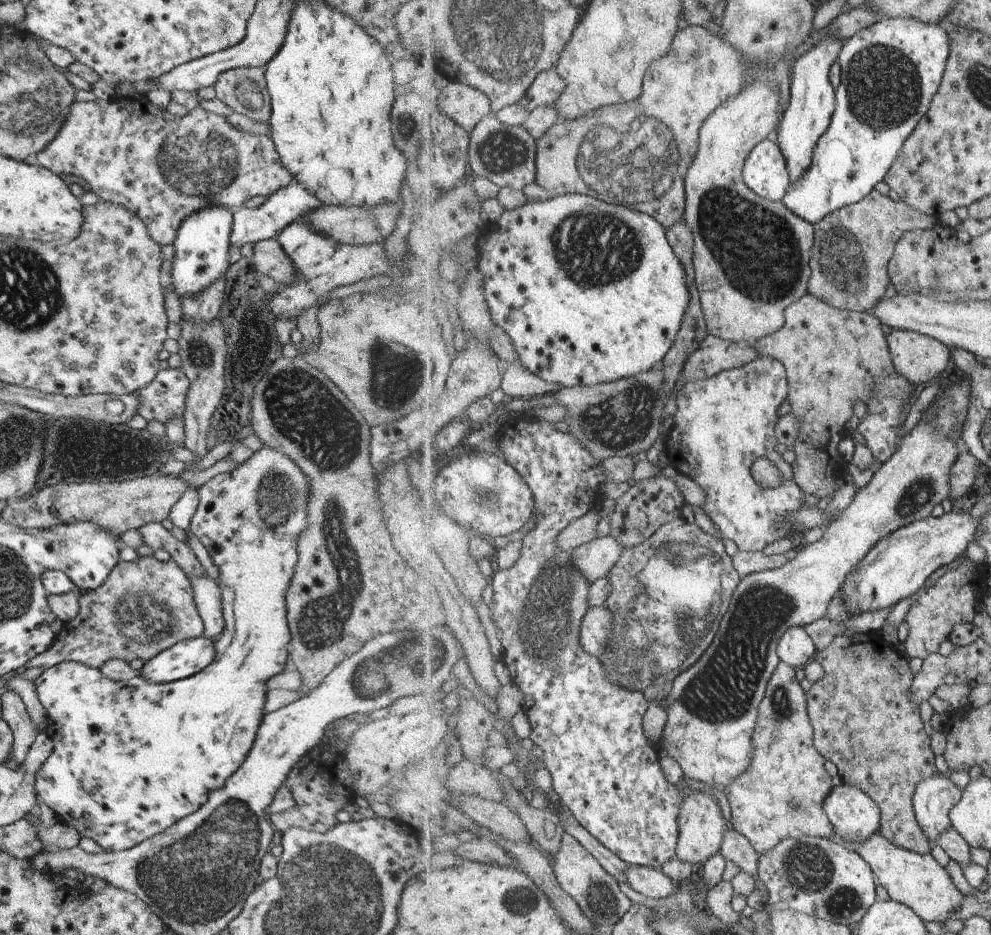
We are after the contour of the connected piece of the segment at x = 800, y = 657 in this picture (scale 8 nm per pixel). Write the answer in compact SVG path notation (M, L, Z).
M803 626L791 627L778 646L780 660L793 668L805 667L817 654L813 638Z

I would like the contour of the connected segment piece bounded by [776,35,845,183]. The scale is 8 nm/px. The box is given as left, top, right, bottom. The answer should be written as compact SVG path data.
M828 35L792 65L791 100L776 132L776 141L786 156L790 179L796 183L814 164L814 154L822 136L831 126L836 109L836 88L830 81L831 67L837 62L845 41Z

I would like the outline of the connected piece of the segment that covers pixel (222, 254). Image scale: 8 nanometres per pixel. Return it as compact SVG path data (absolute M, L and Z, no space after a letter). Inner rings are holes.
M211 205L197 209L188 214L179 225L174 241L172 242L174 256L171 261L170 283L173 290L179 295L179 300L185 296L196 295L202 288L223 276L229 266L227 263L227 249L232 226L232 213L229 207Z

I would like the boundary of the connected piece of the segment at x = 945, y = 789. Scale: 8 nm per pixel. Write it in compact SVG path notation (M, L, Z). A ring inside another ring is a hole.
M941 774L919 784L914 794L914 811L933 845L944 832L953 828L950 814L962 802L963 793Z

